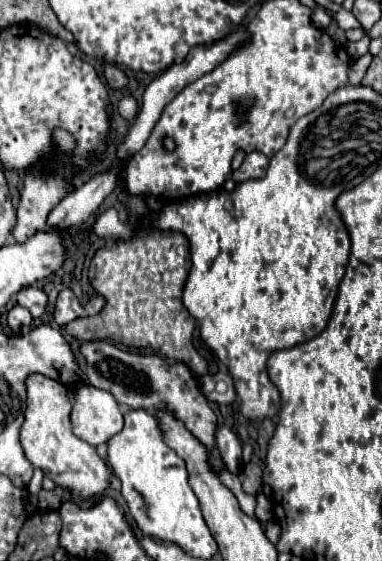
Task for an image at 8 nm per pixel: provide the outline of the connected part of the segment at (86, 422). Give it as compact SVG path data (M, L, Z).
M80 383L70 413L72 433L90 445L106 443L124 427L122 411L108 391Z

